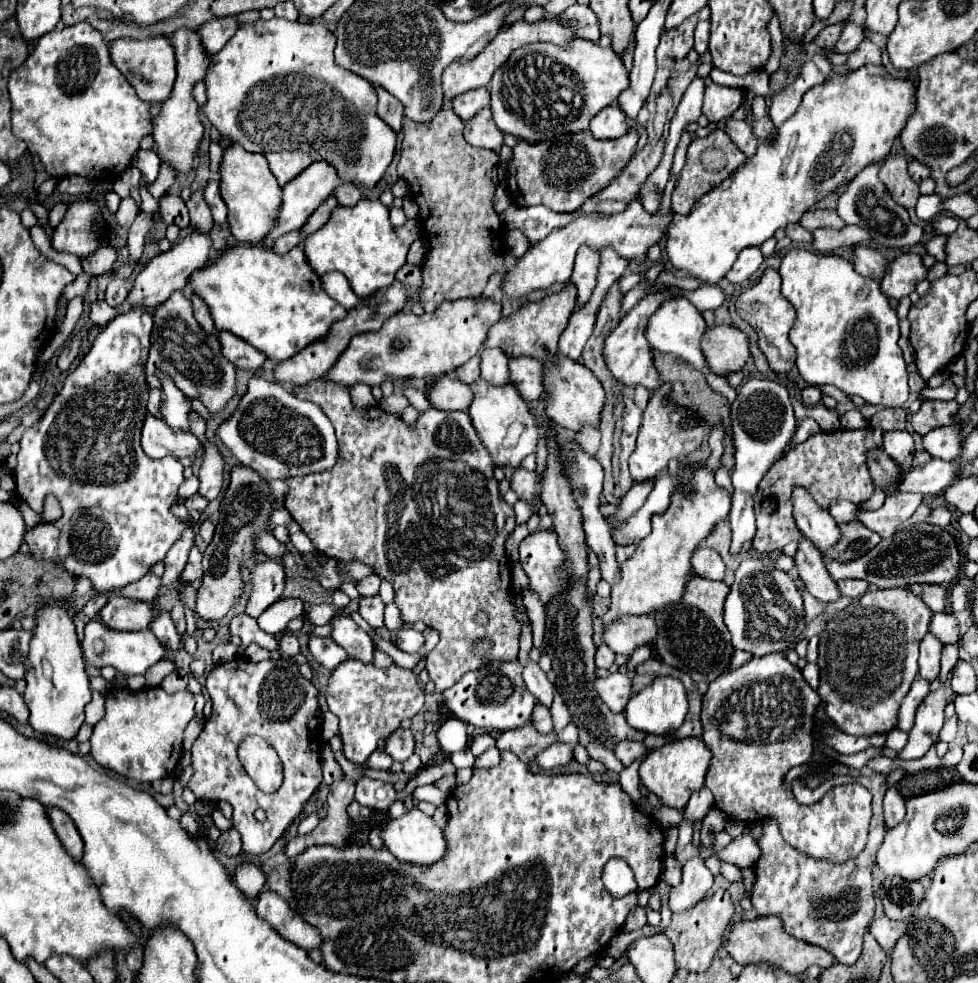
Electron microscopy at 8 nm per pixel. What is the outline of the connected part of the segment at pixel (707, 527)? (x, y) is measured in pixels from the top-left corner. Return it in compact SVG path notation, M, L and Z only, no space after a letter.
M702 463L696 471L686 469L682 479L690 483L694 491L678 491L672 495L670 507L662 515L652 517L652 533L644 537L638 543L636 553L622 563L622 581L612 587L610 609L602 619L604 623L610 623L622 615L652 613L682 599L684 587L692 575L692 553L696 551L698 543L712 533L712 527L728 517L732 498L728 491L714 483L714 471L708 465Z

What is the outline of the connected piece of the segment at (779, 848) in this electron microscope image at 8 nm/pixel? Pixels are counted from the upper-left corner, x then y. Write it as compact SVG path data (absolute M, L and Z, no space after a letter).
M874 773L870 777L832 777L824 781L816 789L804 787L802 779L794 779L792 789L798 803L816 803L832 787L844 785L844 783L860 783L866 785L866 789L874 795L872 809L874 817L870 823L870 835L866 849L854 857L848 859L848 863L818 863L818 859L810 859L808 855L802 855L794 851L794 847L786 845L778 823L770 823L770 819L764 819L762 823L762 835L758 839L760 857L754 863L754 887L750 891L752 907L758 915L776 915L782 921L784 931L800 941L818 945L834 955L838 963L854 965L856 959L862 953L862 937L874 919L874 891L872 891L872 867L876 863L876 851L882 845L886 823L884 823L884 809L882 799L886 793L886 777L888 773Z

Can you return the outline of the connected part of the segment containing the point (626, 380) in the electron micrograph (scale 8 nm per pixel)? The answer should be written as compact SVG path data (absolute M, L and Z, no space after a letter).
M650 293L646 295L628 315L624 315L618 323L618 327L606 337L604 341L604 361L606 361L606 367L610 369L612 377L618 381L618 383L624 383L628 387L636 387L636 385L644 385L646 389L654 391L656 387L660 387L660 381L658 381L658 371L652 363L652 347L650 343L646 341L644 337L644 329L646 329L646 323L648 323L648 317L658 309L660 303L664 303L666 299L670 299L670 295L666 293Z

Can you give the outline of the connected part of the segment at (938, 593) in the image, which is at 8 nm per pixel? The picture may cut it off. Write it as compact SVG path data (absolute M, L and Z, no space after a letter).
M914 583L914 585L908 585L910 591L914 591L914 595L918 595L920 599L924 599L924 603L934 611L944 611L944 603L946 603L946 589L942 585L930 585L930 583Z

